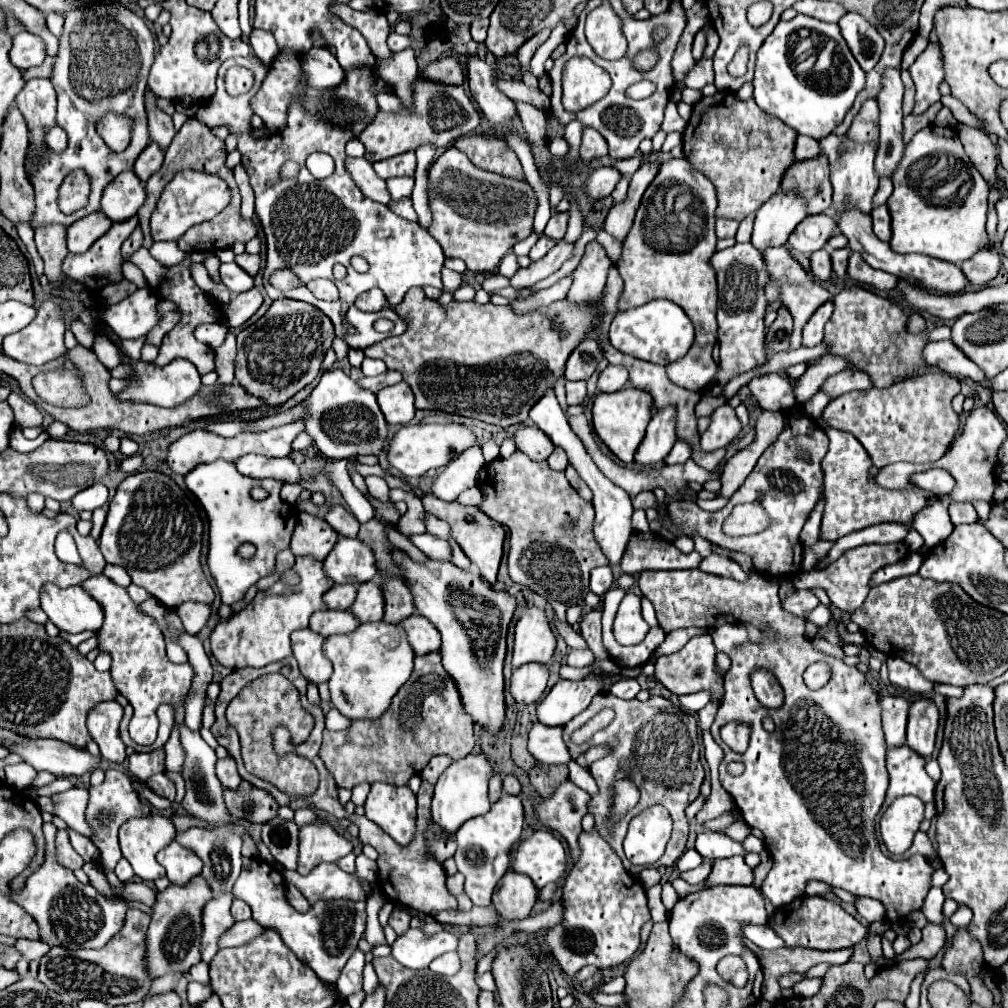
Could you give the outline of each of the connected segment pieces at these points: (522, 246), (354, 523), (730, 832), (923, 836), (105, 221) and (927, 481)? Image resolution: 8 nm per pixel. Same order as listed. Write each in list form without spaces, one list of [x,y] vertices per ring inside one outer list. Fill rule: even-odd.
[[[532,232],[526,240],[522,240],[522,242],[518,242],[516,246],[514,246],[514,252],[516,252],[516,256],[528,256],[528,252],[530,252],[530,248],[534,246],[534,242],[538,240],[538,236]]]
[[[330,506],[328,512],[326,512],[326,522],[340,534],[340,536],[350,536],[354,538],[358,534],[358,528],[360,528],[360,522],[354,518],[354,514],[350,510],[346,510],[344,506]]]
[[[736,821],[728,826],[724,833],[733,840],[743,842],[748,834],[751,833],[751,829],[744,821]]]
[[[920,830],[916,832],[913,844],[907,851],[907,854],[909,854],[908,857],[910,857],[910,854],[917,852],[922,853],[926,857],[931,857],[935,854],[937,855],[936,850],[934,849],[927,834]]]
[[[94,212],[74,222],[68,228],[68,250],[78,254],[86,252],[92,242],[96,242],[102,234],[106,234],[112,226],[112,220],[104,212]]]
[[[928,470],[914,474],[914,484],[926,492],[942,496],[942,494],[950,494],[950,490],[954,488],[954,478],[946,470]]]

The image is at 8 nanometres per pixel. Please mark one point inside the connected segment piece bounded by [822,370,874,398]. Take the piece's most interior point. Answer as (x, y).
(849, 379)

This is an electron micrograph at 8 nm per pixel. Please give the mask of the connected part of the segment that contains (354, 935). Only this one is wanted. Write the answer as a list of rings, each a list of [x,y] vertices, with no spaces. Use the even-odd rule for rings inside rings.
[[[244,858],[240,878],[234,884],[234,896],[252,908],[252,918],[264,928],[276,928],[284,944],[308,964],[320,980],[336,982],[340,970],[358,948],[366,932],[366,900],[318,900],[308,912],[298,912],[285,894],[282,874],[260,858]]]

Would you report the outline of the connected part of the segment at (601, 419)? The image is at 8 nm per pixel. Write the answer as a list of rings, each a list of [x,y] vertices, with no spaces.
[[[622,388],[612,394],[598,394],[592,406],[592,420],[596,434],[604,440],[604,444],[626,464],[634,460],[634,454],[644,438],[646,426],[650,422],[652,410],[652,396],[646,390],[638,388]]]

